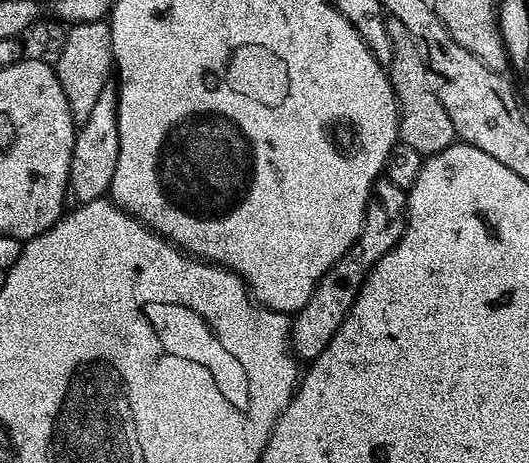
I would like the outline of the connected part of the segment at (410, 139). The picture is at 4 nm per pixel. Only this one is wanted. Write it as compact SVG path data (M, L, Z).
M388 16L387 30L393 43L393 59L389 66L391 86L399 104L399 141L413 147L420 158L426 159L435 153L445 151L445 147L456 144L457 136L453 120L446 113L441 99L438 97L436 82L427 66L427 59L422 48L414 41L413 35L401 19Z

